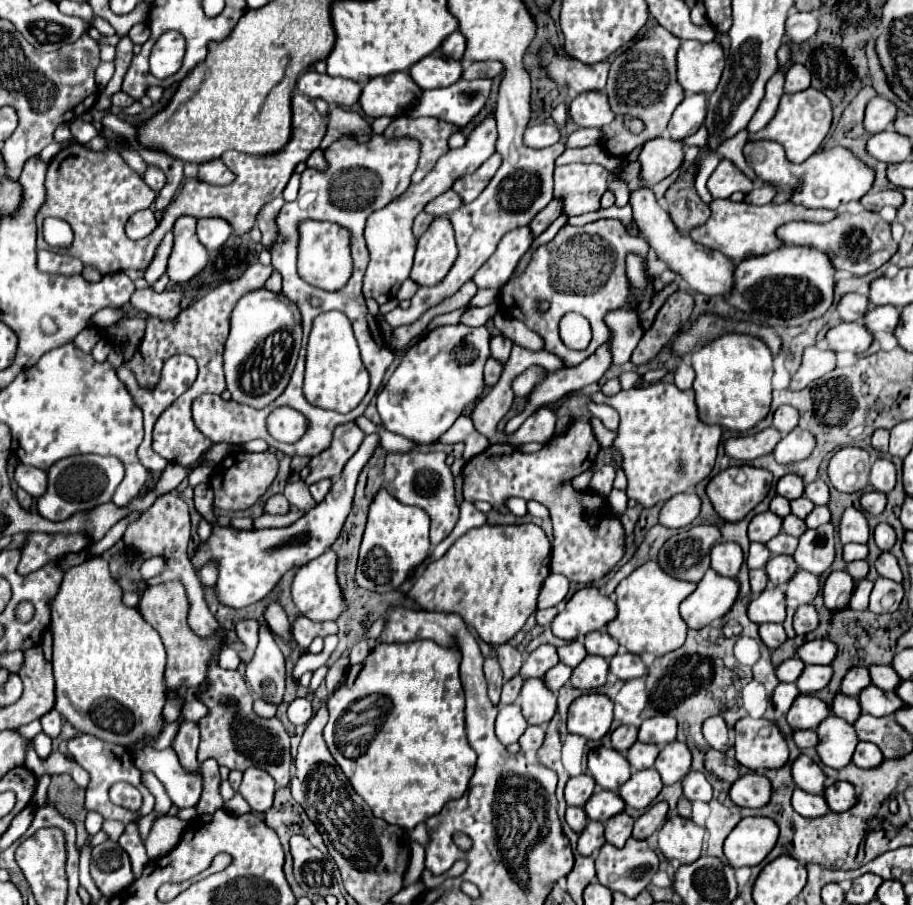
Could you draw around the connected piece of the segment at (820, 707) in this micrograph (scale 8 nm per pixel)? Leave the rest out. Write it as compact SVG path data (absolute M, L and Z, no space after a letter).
M798 695L796 703L792 703L792 709L786 715L786 721L792 729L816 729L816 725L830 715L830 707L814 697L814 695Z

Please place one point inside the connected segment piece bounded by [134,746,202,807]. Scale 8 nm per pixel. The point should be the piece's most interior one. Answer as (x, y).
(184, 790)

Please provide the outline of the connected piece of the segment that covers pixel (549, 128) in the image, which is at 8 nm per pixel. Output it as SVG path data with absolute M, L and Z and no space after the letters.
M544 123L544 125L536 125L536 127L528 127L524 133L524 145L532 147L532 149L540 149L540 147L548 147L554 145L560 137L560 131L554 123Z

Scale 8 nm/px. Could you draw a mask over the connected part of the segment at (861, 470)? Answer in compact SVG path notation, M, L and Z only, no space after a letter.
M844 447L828 463L828 477L838 491L854 493L868 485L868 453L860 447Z

